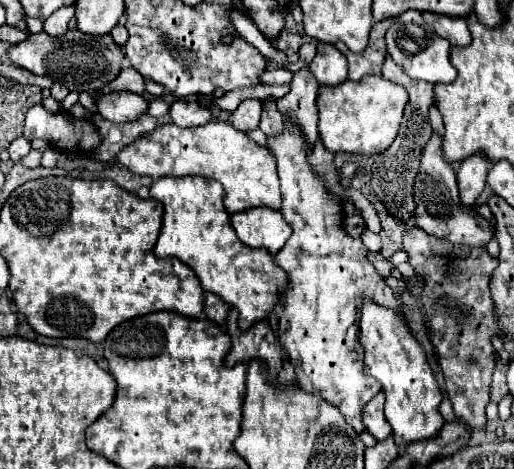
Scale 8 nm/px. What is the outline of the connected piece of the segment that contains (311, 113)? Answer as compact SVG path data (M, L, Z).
M309 66L295 72L291 82L291 92L277 100L277 106L281 112L297 118L297 124L305 132L305 138L309 144L317 142L317 108L315 108L315 96L317 96L319 84L315 82Z

